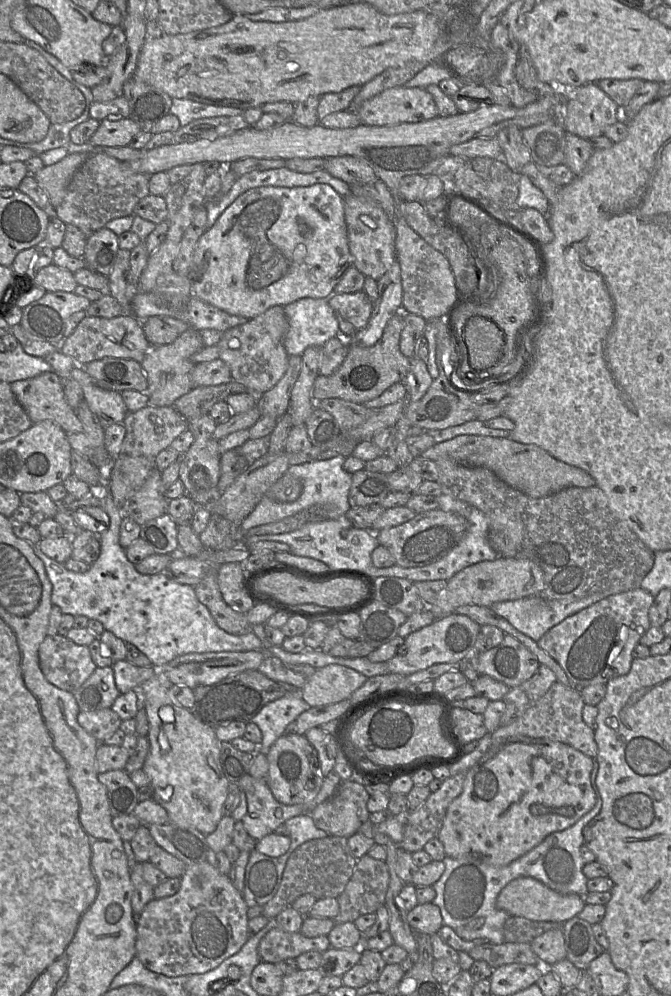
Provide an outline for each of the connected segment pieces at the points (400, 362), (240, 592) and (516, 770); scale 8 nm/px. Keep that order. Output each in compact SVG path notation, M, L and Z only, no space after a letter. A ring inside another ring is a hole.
M400 310L386 324L382 337L372 346L351 344L347 355L340 366L328 376L316 377L312 397L317 406L326 398L340 398L358 404L363 404L380 396L391 385L402 382L411 369L411 359L402 354L399 343L404 328L403 312Z
M228 562L218 567L218 585L224 601L247 614L253 603L242 586L244 568L241 563Z
M509 738L501 745L491 745L481 760L467 772L461 794L449 805L437 838L442 842L447 857L454 859L476 859L484 864L503 867L531 851L548 835L565 830L574 825L582 816L588 813L596 804L596 794L591 786L591 772L593 770L591 757L567 744L543 738Z

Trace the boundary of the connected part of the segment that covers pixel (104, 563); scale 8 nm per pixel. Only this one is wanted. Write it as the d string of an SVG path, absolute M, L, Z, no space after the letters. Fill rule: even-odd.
M100 485L102 505L109 516L109 527L100 535L100 554L84 573L68 570L36 547L52 584L51 601L62 613L86 616L102 623L105 630L144 653L152 667L161 669L178 656L190 653L262 651L262 640L252 631L233 635L222 630L202 604L194 586L180 584L165 572L143 575L135 569L119 543L121 509L114 503L109 487Z

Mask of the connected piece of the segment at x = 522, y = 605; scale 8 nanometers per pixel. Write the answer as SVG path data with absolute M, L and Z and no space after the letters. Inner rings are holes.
M594 593L577 600L545 600L540 595L517 600L496 602L490 609L506 619L515 629L538 642L552 627L580 610L603 599L604 593Z

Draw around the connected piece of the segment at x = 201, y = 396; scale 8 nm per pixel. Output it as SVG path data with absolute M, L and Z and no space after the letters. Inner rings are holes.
M234 380L216 386L199 386L179 397L173 407L186 420L195 419L207 414L214 404L225 401L228 396L245 392L249 392L248 389Z

